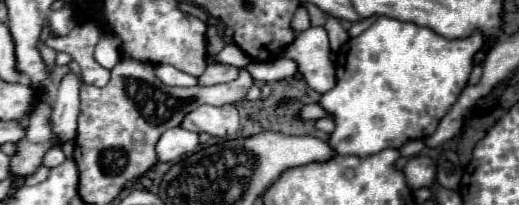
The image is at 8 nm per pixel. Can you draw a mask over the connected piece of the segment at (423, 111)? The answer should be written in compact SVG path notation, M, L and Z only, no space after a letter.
M377 17L375 23L363 31L359 37L347 41L343 49L337 51L337 85L327 91L319 105L333 119L335 129L327 143L335 147L337 155L375 155L387 147L403 147L411 139L427 139L437 129L443 115L457 101L467 85L469 73L473 69L473 55L483 47L481 33L473 33L467 39L443 39L427 27L415 23L397 21L391 17Z

